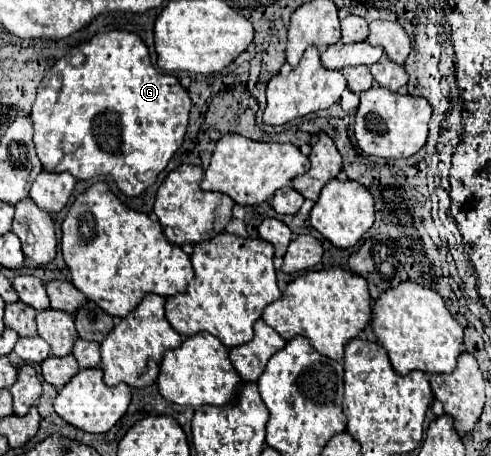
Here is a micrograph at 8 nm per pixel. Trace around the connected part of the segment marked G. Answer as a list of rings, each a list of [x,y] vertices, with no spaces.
[[[120,29],[96,33],[90,41],[76,45],[72,53],[74,51],[80,51],[86,57],[80,67],[72,67],[70,57],[62,57],[40,83],[30,113],[34,121],[36,153],[44,171],[70,171],[76,179],[112,175],[124,195],[136,197],[156,181],[158,173],[164,171],[170,157],[182,145],[192,107],[190,97],[174,75],[162,73],[152,65],[148,47],[136,33]]]

